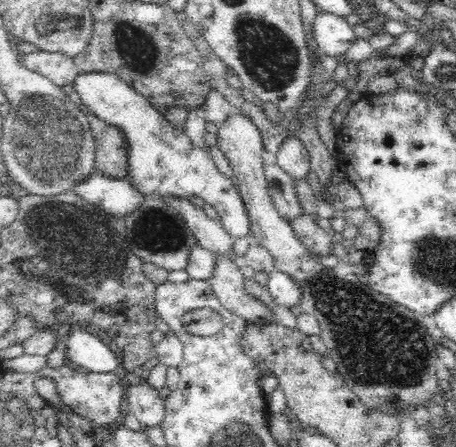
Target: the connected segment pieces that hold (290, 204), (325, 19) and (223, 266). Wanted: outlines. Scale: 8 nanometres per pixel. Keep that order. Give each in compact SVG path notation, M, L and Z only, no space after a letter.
M275 162L263 166L266 180L269 182L269 193L278 214L288 223L298 218L302 205L295 191L295 180L282 170Z
M317 12L313 23L314 40L318 43L318 50L320 54L330 55L331 57L338 57L345 54L350 48L350 44L358 37L354 33L352 26L344 19L344 17L333 15L329 12Z
M225 254L215 256L214 276L210 276L206 281L210 283L220 303L246 324L260 327L274 324L277 311L245 292L244 278L236 261L230 260Z

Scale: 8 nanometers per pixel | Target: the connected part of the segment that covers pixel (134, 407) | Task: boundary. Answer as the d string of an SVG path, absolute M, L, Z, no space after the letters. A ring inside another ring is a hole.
M148 383L128 384L126 388L128 410L148 428L160 426L164 420L164 399L158 391Z

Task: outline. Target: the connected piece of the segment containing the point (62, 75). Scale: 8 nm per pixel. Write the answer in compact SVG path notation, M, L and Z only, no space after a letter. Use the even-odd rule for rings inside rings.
M45 49L23 54L19 62L22 66L45 76L52 84L60 87L72 84L79 74L72 58Z

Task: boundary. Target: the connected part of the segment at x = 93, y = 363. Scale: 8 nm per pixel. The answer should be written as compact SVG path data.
M75 327L68 333L66 361L87 372L117 373L120 362L116 354L92 332Z

